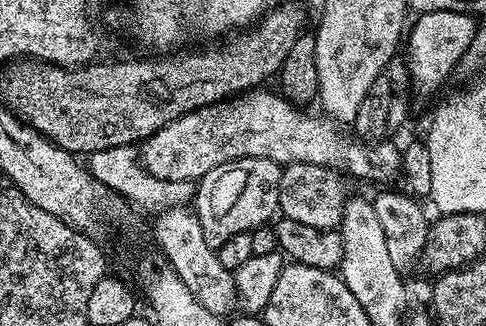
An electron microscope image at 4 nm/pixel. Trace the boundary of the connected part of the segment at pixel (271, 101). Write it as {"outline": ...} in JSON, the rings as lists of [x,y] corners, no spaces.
{"outline":[[[253,89],[245,92],[244,100],[239,107],[226,107],[230,105],[217,105],[213,107],[200,108],[198,111],[190,112],[187,115],[181,115],[176,121],[172,121],[167,127],[161,127],[161,129],[154,135],[148,136],[147,139],[143,139],[140,144],[140,162],[142,167],[148,173],[152,173],[152,177],[160,177],[163,181],[184,181],[189,183],[191,181],[197,181],[203,179],[212,169],[216,169],[216,165],[224,165],[228,161],[236,161],[237,159],[243,159],[244,157],[260,157],[261,159],[270,159],[274,163],[279,165],[285,165],[294,162],[310,162],[312,165],[326,166],[330,168],[343,169],[344,167],[350,174],[355,175],[358,179],[372,179],[376,183],[382,183],[378,185],[386,185],[389,179],[399,178],[402,170],[402,151],[397,142],[387,141],[384,143],[367,143],[357,137],[349,137],[345,139],[344,136],[338,135],[339,128],[335,126],[329,118],[321,117],[317,119],[314,115],[305,115],[305,110],[299,109],[290,103],[289,100],[282,98],[281,94],[275,93],[274,95],[270,91],[260,91],[260,89]]]}

